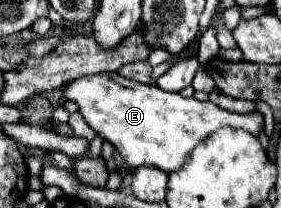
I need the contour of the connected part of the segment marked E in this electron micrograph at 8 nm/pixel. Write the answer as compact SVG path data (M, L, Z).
M95 73L69 81L63 85L63 99L79 105L87 125L109 141L131 169L137 169L139 165L153 165L169 173L179 169L187 153L191 153L203 137L209 137L219 127L241 127L255 135L263 129L261 113L231 113L211 101L203 103L195 97L185 99L179 93L169 93L155 85L141 85L133 79L125 79L119 73Z

